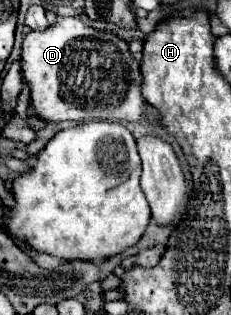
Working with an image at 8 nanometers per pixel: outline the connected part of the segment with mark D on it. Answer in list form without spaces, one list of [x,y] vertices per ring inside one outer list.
[[[58,17],[58,21],[54,25],[48,25],[48,29],[30,31],[24,37],[24,43],[22,43],[22,75],[24,75],[24,81],[30,85],[30,101],[32,101],[32,107],[40,119],[46,119],[46,121],[96,121],[98,119],[98,121],[136,121],[138,123],[138,121],[146,121],[146,117],[148,117],[148,111],[146,111],[148,103],[142,97],[140,63],[132,57],[128,43],[124,39],[116,37],[114,33],[90,37],[88,23],[82,23],[78,17]]]

